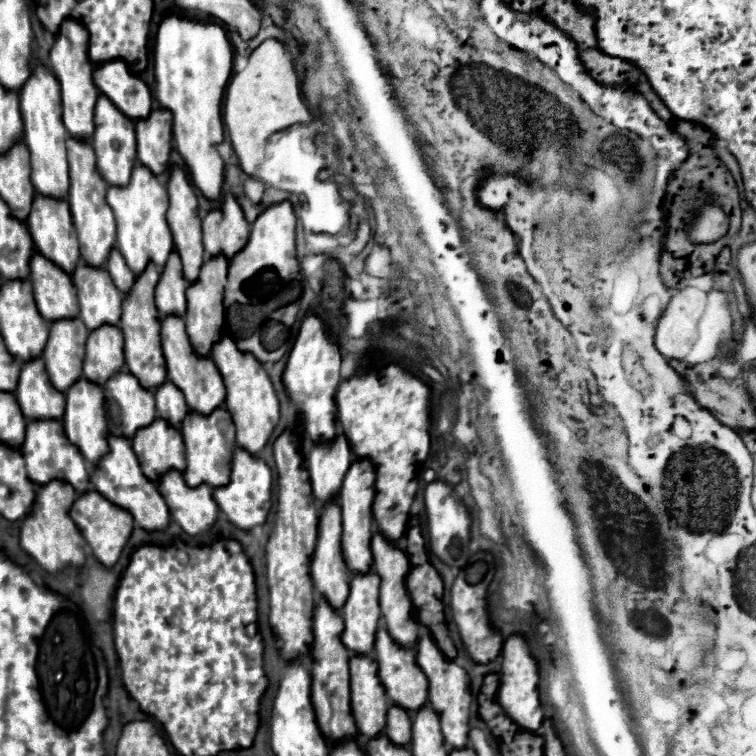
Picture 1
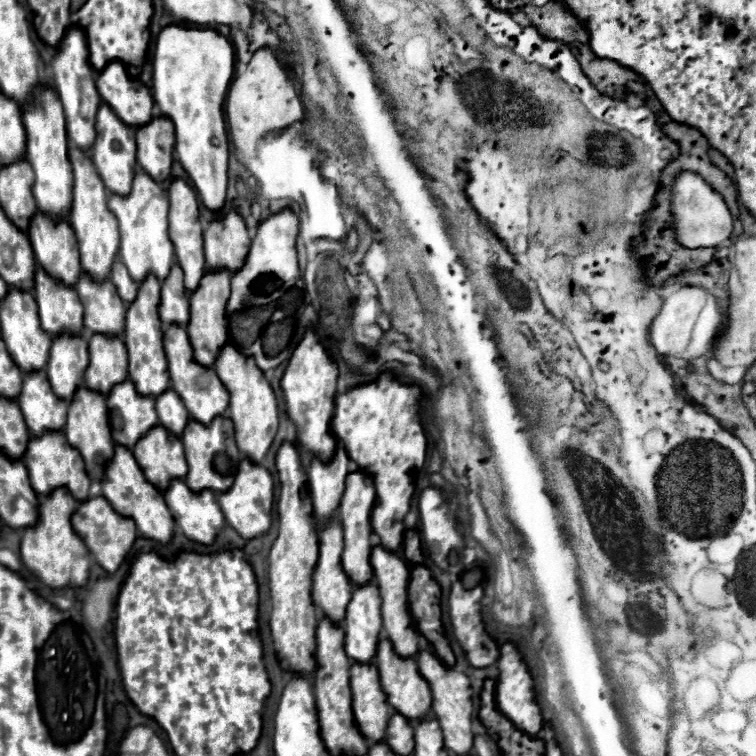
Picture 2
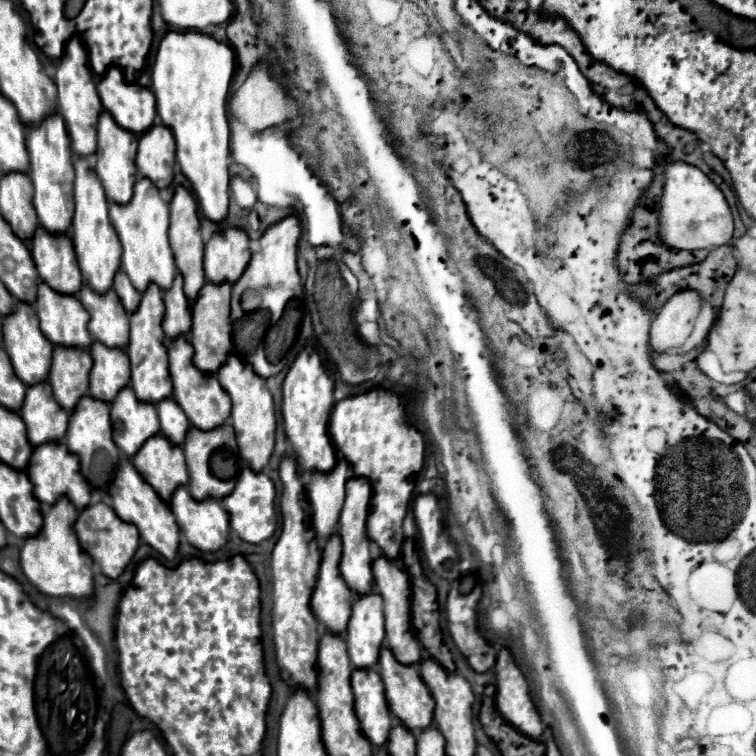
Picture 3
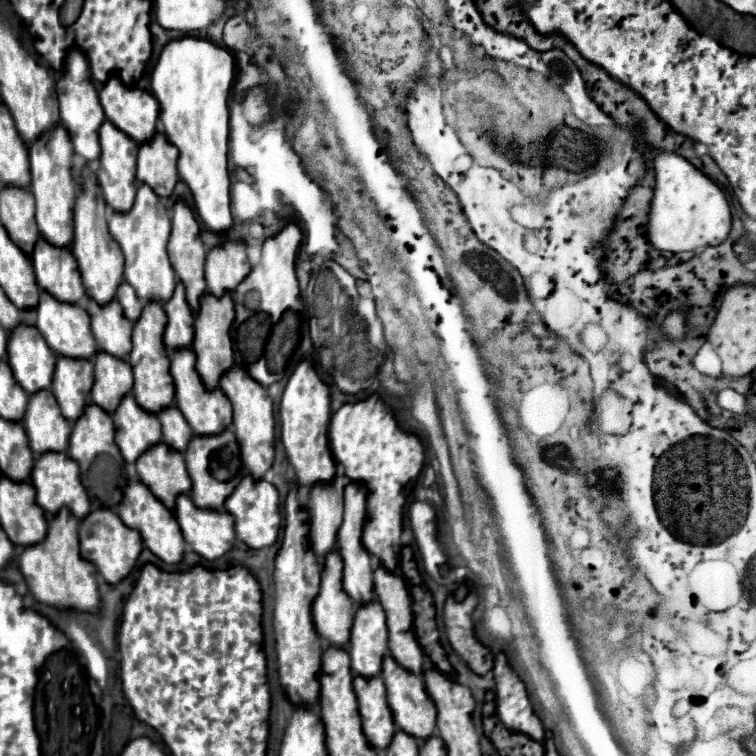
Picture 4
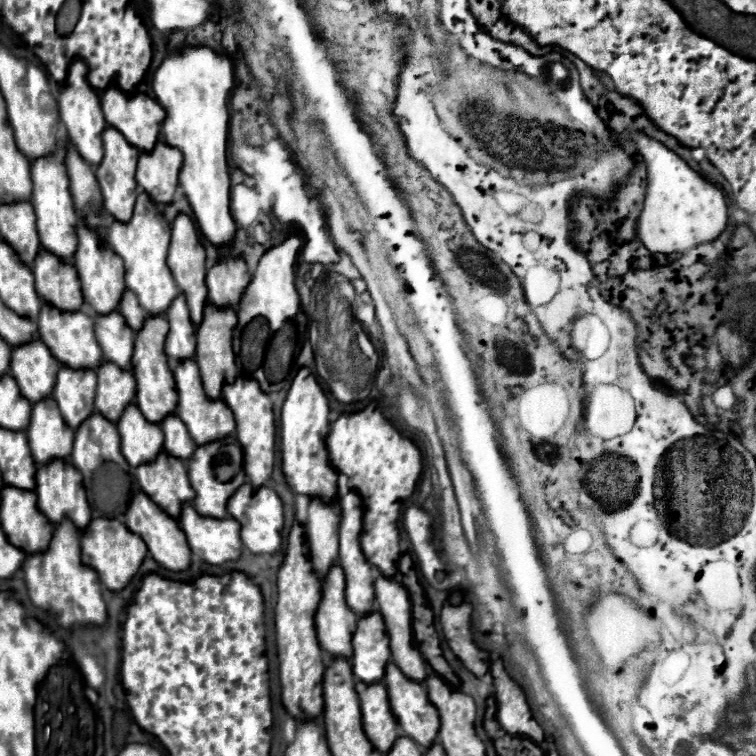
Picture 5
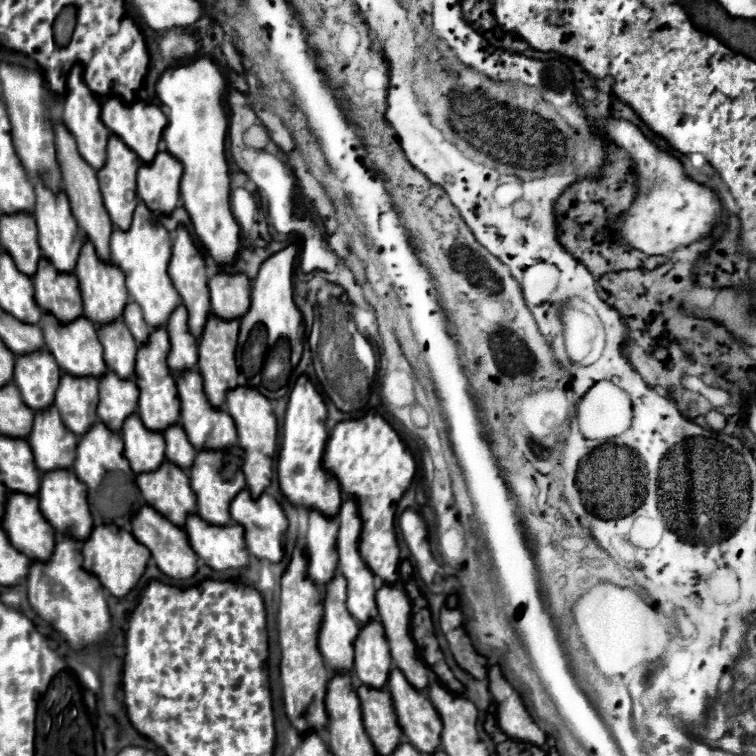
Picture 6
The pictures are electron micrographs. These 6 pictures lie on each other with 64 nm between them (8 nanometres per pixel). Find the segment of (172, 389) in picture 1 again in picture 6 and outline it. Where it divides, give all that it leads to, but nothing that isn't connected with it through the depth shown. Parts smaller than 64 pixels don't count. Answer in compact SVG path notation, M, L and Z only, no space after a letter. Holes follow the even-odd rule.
M176 424L176 428L168 428L168 432L164 432L164 440L166 440L166 458L178 464L180 468L190 468L196 456L196 448L192 448L184 428L180 424Z

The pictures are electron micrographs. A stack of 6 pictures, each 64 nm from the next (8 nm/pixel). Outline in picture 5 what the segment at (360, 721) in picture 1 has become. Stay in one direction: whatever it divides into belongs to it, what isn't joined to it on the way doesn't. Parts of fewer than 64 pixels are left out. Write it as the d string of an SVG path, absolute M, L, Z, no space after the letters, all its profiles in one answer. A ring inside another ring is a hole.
M356 682L356 694L360 700L364 734L376 750L386 754L400 736L396 718L388 702L388 690L382 684Z

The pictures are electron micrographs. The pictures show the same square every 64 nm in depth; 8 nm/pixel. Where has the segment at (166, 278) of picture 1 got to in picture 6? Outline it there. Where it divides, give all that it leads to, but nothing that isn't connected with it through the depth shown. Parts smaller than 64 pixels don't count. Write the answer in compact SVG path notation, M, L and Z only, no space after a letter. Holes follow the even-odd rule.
M178 304L166 324L170 350L168 366L172 372L182 372L184 368L196 368L198 364L198 340L190 334L188 328L188 310L184 304Z

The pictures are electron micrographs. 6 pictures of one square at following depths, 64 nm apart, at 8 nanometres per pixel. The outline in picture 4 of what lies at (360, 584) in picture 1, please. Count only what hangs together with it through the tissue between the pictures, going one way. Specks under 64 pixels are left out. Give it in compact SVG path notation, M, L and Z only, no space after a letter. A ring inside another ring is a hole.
M372 600L372 604L364 604L364 608L356 610L348 654L354 674L366 678L380 674L382 658L388 654L388 630L384 628L380 602Z

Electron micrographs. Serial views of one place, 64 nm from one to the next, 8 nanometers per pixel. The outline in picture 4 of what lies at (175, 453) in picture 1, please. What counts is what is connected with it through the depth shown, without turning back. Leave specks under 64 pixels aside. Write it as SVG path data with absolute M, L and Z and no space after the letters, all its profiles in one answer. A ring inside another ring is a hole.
M164 442L156 444L156 448L148 448L148 452L136 460L136 474L140 482L146 484L150 492L170 510L174 508L178 494L190 492L192 486L184 454L168 448Z

